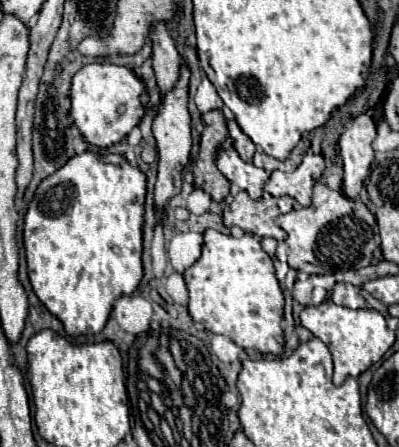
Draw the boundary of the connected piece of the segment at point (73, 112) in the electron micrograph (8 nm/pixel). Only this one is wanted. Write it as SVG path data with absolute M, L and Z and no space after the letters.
M90 63L84 65L72 79L70 87L70 117L82 137L98 149L122 141L144 117L144 83L126 67L112 63Z

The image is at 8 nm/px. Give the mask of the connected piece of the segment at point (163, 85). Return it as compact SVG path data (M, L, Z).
M164 23L154 25L150 33L150 41L152 41L152 69L156 75L160 97L164 97L168 91L174 89L180 77L182 57L178 55L176 43L170 37L170 31Z

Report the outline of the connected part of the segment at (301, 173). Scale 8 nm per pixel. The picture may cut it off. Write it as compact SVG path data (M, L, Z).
M308 149L302 163L296 167L296 171L292 171L292 173L274 171L264 185L264 191L268 191L274 197L290 195L302 207L308 207L312 201L312 187L316 181L320 181L324 167L326 167L324 157L312 153L312 150Z

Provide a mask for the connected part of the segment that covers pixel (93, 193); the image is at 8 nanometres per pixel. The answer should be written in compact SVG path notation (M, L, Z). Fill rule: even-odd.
M82 153L74 155L68 159L68 163L58 169L54 175L46 177L38 189L36 195L28 207L28 213L24 218L23 245L25 249L26 261L28 261L28 277L32 283L32 289L36 297L44 303L44 307L58 319L62 321L66 333L70 337L80 337L80 335L98 335L112 311L112 305L118 297L122 295L132 295L142 279L142 223L144 223L144 195L146 195L146 175L138 169L132 167L122 155L98 155L98 153Z

